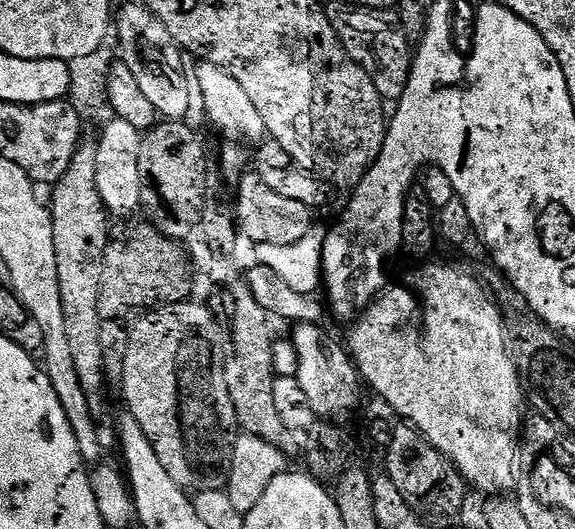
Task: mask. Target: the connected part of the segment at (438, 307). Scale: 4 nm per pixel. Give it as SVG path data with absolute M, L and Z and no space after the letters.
M428 265L425 269L418 270L405 285L394 285L385 288L384 292L360 314L351 326L352 334L349 335L348 341L346 340L347 351L351 354L352 362L363 384L368 384L400 419L417 429L433 447L442 451L442 455L450 458L469 486L477 485L484 493L496 493L492 495L503 494L500 493L503 489L511 490L514 485L514 470L518 465L518 434L526 417L526 389L522 384L522 375L512 362L512 350L508 348L504 331L504 316L500 314L500 309L488 290L481 285L479 276L472 274L471 277L466 270L455 269L452 265Z

